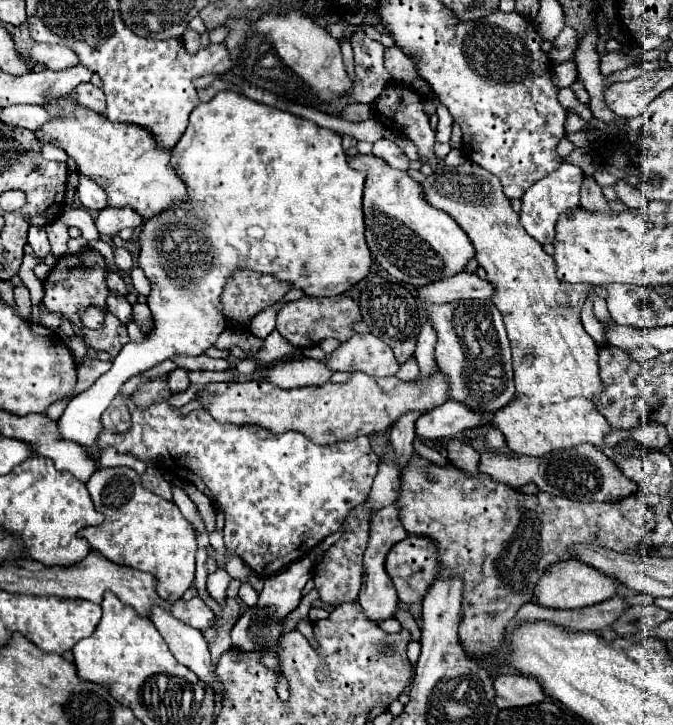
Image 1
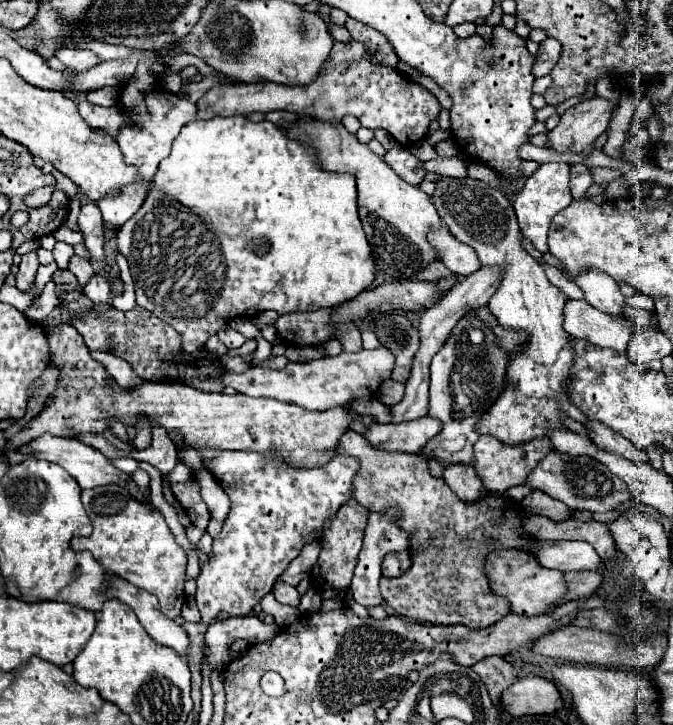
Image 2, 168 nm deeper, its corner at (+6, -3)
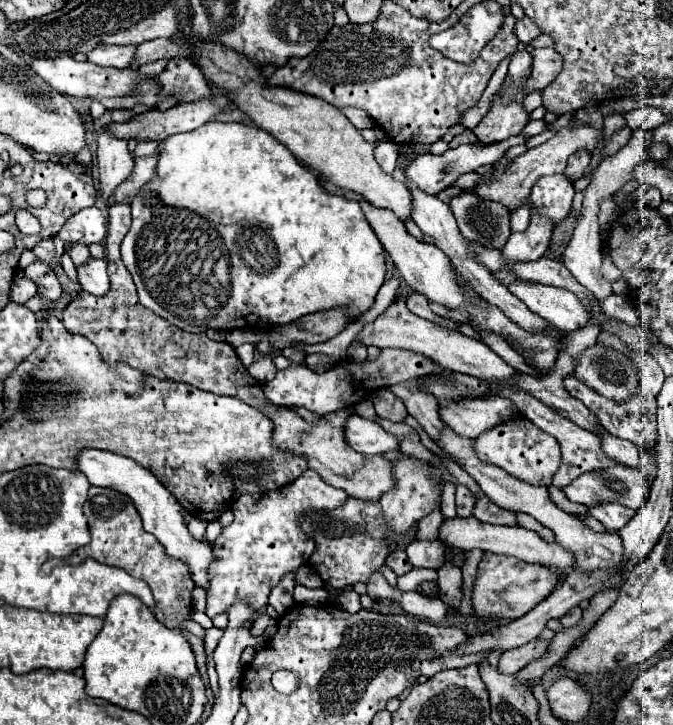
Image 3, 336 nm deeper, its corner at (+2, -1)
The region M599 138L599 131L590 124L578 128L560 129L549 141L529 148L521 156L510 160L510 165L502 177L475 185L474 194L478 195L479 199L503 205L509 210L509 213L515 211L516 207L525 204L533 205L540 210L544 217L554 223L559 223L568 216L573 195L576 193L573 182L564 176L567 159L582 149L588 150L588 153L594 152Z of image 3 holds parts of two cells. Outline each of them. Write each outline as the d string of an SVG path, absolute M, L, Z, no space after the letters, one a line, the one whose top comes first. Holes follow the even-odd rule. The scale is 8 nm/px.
M590 124L578 128L560 129L549 141L540 144L540 146L529 148L521 156L510 160L510 165L508 165L506 173L502 174L502 177L475 185L474 194L478 195L479 199L486 199L486 201L503 205L509 210L509 213L515 211L516 207L525 204L530 205L532 187L539 179L554 174L564 174L567 159L570 158L570 155L578 153L582 149L588 150L588 153L594 152L599 138L599 131Z
M564 174L546 176L532 187L530 205L550 221L559 223L568 216L575 193L573 182Z

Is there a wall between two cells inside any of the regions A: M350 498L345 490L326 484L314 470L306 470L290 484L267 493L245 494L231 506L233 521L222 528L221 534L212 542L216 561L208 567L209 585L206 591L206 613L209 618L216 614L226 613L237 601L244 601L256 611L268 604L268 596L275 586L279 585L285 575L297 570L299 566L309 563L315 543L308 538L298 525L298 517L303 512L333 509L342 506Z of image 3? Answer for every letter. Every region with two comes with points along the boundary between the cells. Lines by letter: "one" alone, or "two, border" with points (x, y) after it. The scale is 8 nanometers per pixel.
A: one

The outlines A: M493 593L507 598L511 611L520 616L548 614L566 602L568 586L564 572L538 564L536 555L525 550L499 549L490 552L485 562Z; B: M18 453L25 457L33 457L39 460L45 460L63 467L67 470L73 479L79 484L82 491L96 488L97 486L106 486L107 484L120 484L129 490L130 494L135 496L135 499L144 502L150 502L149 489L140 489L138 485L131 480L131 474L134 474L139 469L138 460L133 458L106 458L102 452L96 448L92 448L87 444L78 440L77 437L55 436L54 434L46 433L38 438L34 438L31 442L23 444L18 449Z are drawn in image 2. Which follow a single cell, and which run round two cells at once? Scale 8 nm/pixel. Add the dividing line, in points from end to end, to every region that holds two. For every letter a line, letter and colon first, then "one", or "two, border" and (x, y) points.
A: one
B: two, border (109, 459), (113, 465), (130, 475)

